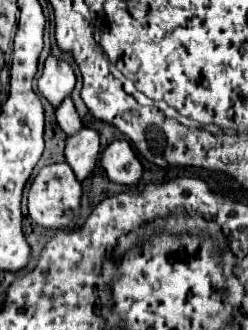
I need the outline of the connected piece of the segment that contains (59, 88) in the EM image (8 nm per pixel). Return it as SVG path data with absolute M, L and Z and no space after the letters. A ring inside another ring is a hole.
M49 55L45 61L43 75L39 77L37 83L41 95L57 109L65 97L71 95L75 87L75 73L73 67L63 59L63 57L53 57Z

